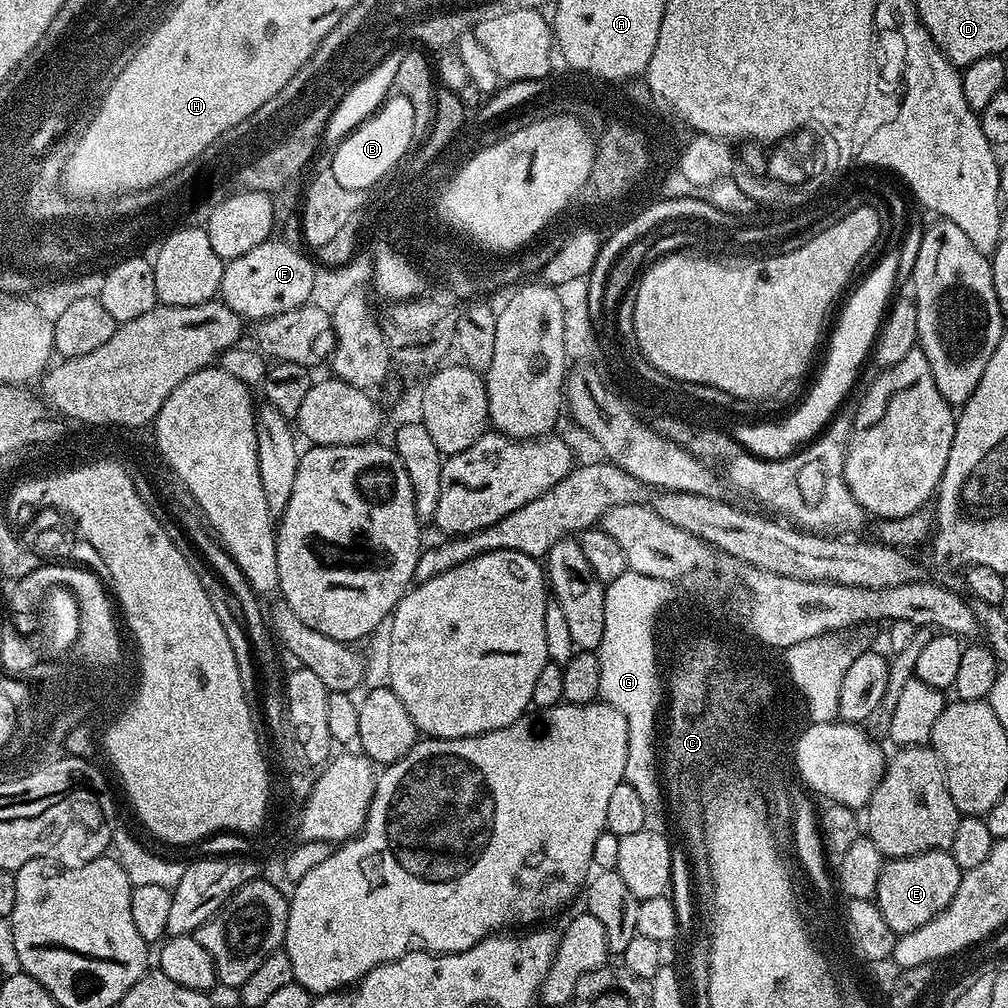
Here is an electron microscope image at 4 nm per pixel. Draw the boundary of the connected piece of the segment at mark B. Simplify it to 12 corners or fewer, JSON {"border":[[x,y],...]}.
{"border":[[389,95],[335,145],[338,186],[374,186],[408,148],[412,106]]}

